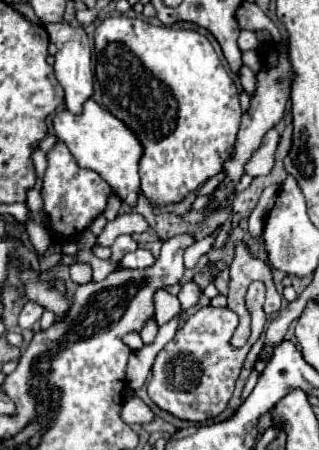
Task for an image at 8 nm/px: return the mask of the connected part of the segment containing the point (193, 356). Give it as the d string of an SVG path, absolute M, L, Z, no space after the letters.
M260 282L250 284L246 294L246 304L248 310L252 312L252 322L250 322L252 334L240 350L234 350L228 344L230 336L238 326L238 316L230 308L208 305L188 318L188 322L176 332L174 340L170 340L160 350L152 366L152 376L148 380L148 396L154 400L154 404L158 404L162 410L170 412L176 418L190 422L206 422L226 410L234 392L234 382L240 376L242 364L246 360L246 354L250 352L252 344L260 338L264 330L266 322L266 316L262 312L264 284Z

